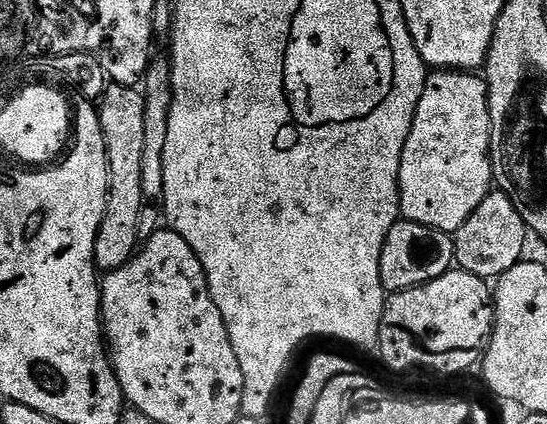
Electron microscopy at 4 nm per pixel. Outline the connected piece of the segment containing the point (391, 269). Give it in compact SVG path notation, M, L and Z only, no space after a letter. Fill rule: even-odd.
M399 219L392 231L388 231L384 251L380 251L380 279L390 295L415 289L432 279L440 279L440 275L450 272L455 265L454 238L451 234L405 219Z

